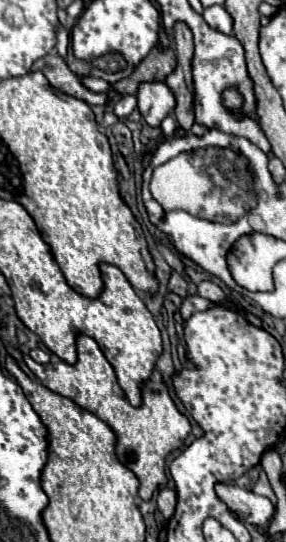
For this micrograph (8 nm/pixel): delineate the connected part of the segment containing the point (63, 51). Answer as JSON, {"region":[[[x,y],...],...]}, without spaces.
{"region":[[[59,25],[57,27],[57,53],[61,55],[61,57],[65,57],[67,55],[67,43],[69,43],[69,39],[67,39],[67,29],[63,27],[63,25]]]}

